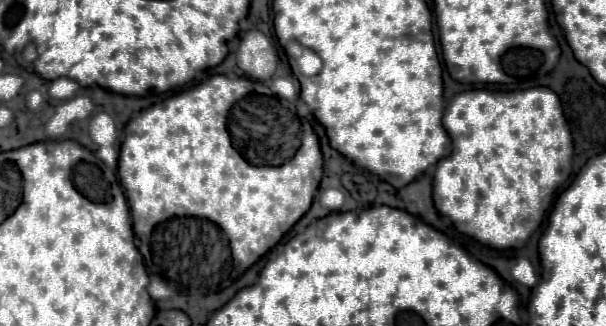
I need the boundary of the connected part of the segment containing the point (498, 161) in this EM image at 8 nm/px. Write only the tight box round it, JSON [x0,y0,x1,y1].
[432,87,572,249]

